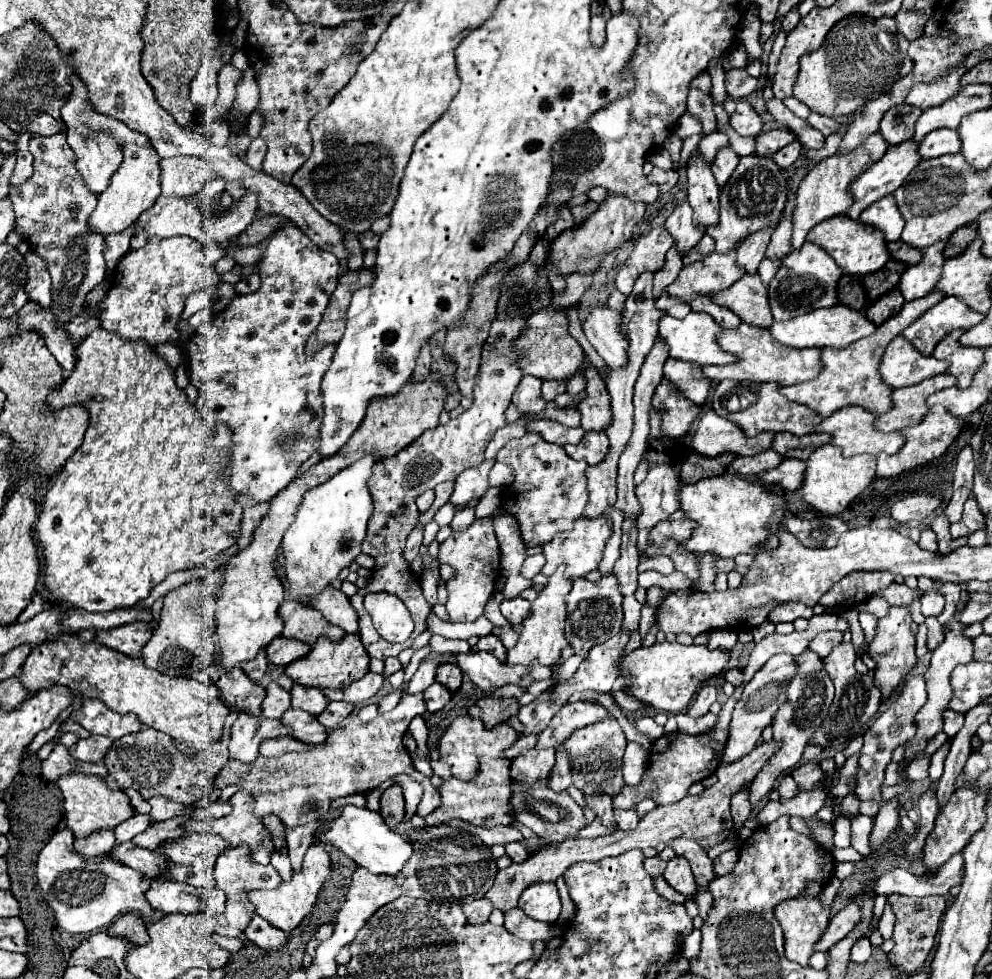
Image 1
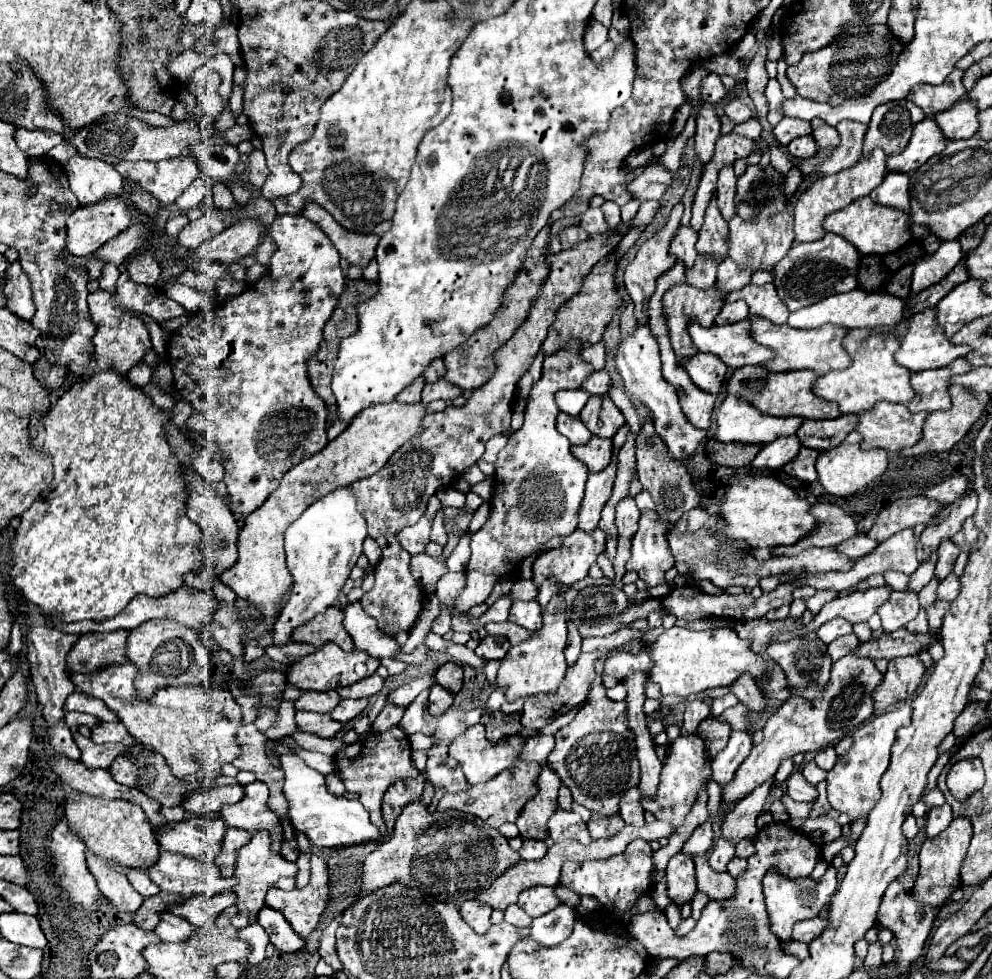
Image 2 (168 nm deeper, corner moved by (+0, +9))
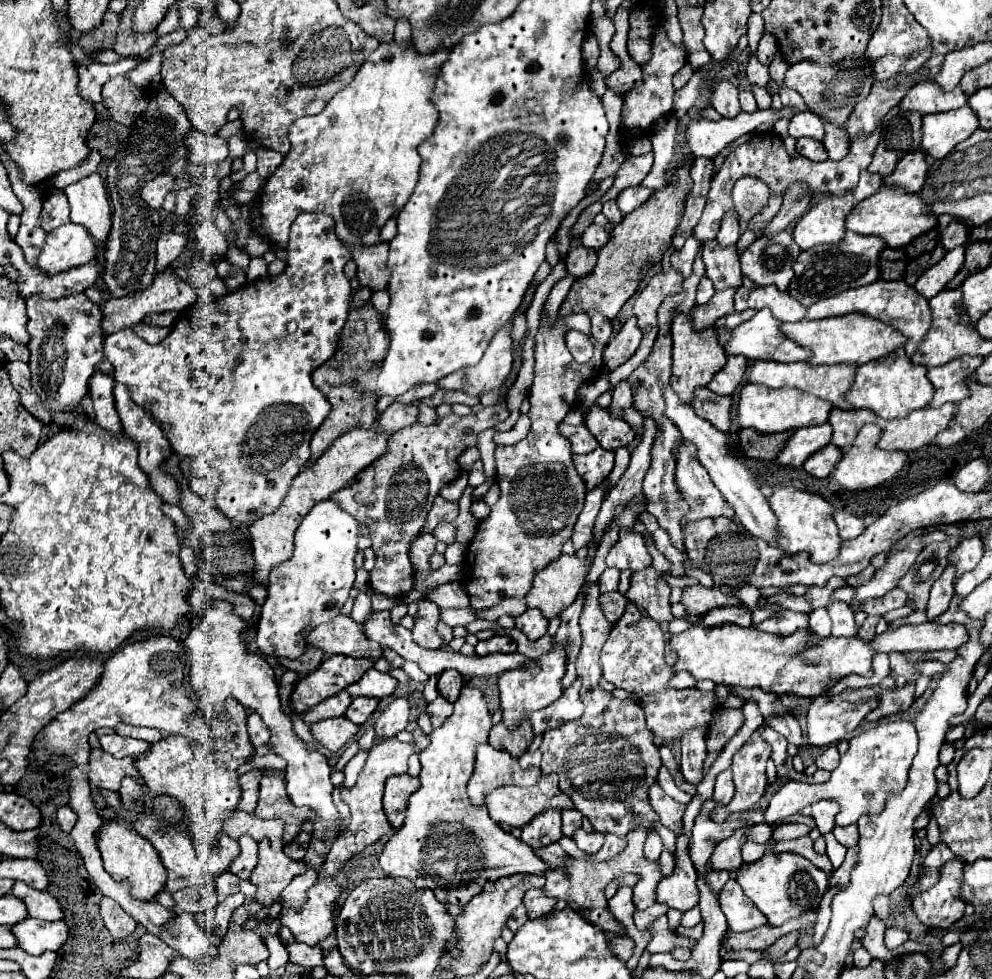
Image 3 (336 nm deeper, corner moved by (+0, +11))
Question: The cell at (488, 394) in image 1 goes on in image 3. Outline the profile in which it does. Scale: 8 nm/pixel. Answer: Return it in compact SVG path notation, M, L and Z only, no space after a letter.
M491 406L479 410L477 414L451 414L447 418L439 418L433 426L415 422L401 428L389 438L387 452L377 458L377 462L361 470L351 486L341 488L331 496L341 510L369 528L377 556L375 568L369 572L369 584L375 592L393 598L401 598L411 592L413 568L409 562L409 546L419 536L425 518L433 508L433 498L443 486L451 484L461 474L457 458L463 450L477 444L477 434L493 428L507 416L509 412L505 406Z

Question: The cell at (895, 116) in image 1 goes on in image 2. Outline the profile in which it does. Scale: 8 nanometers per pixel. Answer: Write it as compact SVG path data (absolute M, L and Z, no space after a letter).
M897 100L881 104L873 110L869 128L865 132L863 150L883 148L887 154L897 154L911 138L913 126L925 118L925 112L911 100Z

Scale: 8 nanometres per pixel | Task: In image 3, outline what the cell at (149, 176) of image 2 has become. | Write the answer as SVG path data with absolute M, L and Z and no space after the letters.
M161 174L157 178L153 178L151 182L145 184L145 188L141 190L141 198L153 208L153 210L161 210L163 198L167 192L171 192L173 186L173 176L169 174Z

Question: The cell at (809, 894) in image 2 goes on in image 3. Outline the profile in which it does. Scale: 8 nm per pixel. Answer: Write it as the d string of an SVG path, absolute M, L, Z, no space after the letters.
M767 848L763 858L741 866L741 870L737 872L737 882L741 884L745 896L767 916L769 924L781 926L787 920L819 908L819 902L829 886L829 876L799 854L775 854L771 848Z

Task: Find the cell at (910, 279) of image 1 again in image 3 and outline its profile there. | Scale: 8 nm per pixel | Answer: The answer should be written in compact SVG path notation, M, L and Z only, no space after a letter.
M957 246L945 254L941 262L931 266L915 284L915 290L923 294L925 298L933 298L937 292L941 292L953 278L955 274L963 268L965 262L965 246Z

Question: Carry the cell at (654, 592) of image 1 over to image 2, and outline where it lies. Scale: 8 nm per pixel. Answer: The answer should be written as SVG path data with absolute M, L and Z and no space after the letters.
M643 510L639 530L631 540L631 556L625 564L627 570L635 570L647 586L665 584L665 572L673 566L673 556L665 540L669 526L655 510Z

